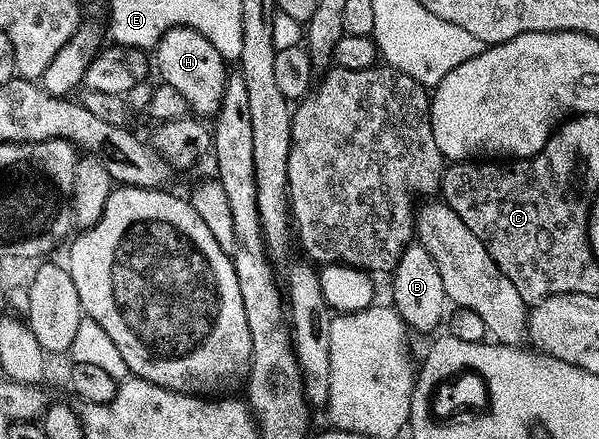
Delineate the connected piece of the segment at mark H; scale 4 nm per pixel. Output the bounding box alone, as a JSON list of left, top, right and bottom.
[153,27,227,116]

